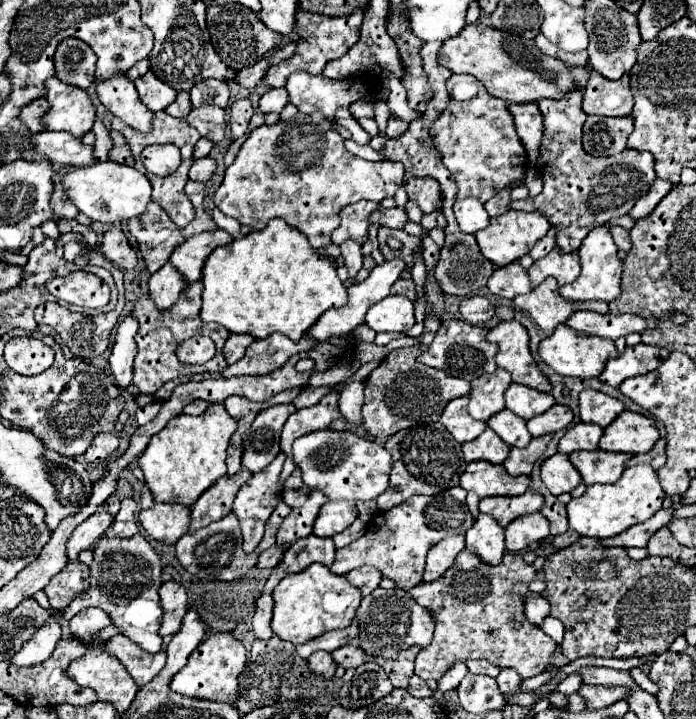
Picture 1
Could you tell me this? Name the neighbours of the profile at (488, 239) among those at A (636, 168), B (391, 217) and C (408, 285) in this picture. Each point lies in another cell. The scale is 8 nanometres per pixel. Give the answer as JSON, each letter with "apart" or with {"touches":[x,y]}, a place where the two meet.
{"A":{"touches":[532,211]},"B":"apart","C":"apart"}

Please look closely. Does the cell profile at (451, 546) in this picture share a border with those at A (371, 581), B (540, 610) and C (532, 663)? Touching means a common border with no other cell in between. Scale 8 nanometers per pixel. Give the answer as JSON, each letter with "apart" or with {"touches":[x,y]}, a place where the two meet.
{"A":"apart","B":"apart","C":{"touches":[445,570]}}

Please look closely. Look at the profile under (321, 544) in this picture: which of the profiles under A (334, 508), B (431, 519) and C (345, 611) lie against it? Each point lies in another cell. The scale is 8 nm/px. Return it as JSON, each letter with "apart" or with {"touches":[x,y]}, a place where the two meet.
{"A":{"touches":[321,537]},"B":{"touches":[334,558]},"C":{"touches":[299,572]}}

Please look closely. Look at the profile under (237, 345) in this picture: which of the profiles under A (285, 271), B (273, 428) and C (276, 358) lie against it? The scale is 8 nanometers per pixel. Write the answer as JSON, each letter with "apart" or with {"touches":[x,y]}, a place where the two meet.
{"A":{"touches":[244,333]},"B":"apart","C":{"touches":[244,354]}}

